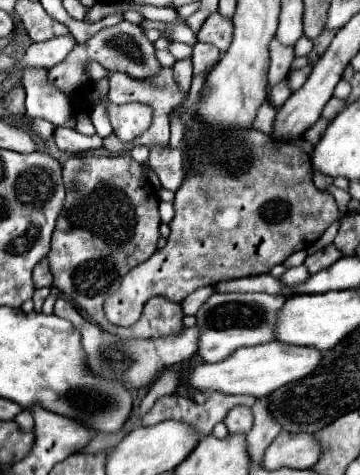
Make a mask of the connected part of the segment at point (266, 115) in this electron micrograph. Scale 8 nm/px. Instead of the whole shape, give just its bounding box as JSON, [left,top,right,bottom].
[253,100,277,135]

